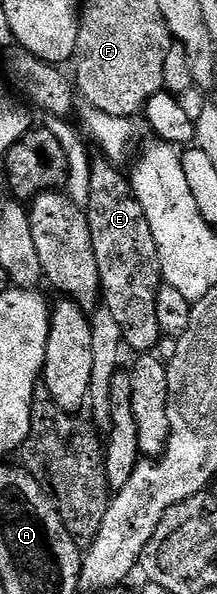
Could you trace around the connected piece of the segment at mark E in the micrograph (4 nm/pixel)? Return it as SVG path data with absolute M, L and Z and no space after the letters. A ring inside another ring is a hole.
M103 156L95 157L91 163L90 196L85 213L100 270L102 300L107 304L107 313L114 316L122 330L123 343L136 350L135 353L148 354L156 350L164 334L156 312L158 291L164 281L155 238L147 215L135 198L131 179Z

